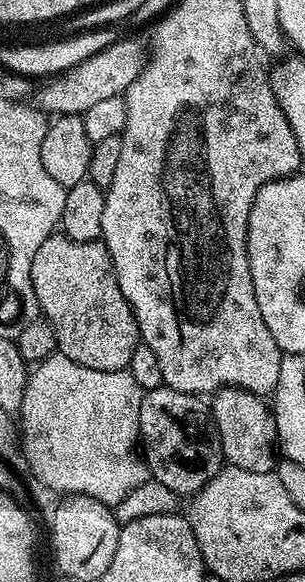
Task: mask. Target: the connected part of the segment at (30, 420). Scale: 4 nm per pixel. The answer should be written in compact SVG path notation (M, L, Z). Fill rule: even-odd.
M56 353L52 357L48 357L44 362L37 364L29 372L26 380L24 401L20 412L20 438L22 450L26 452L26 465L29 474L34 474L44 486L51 487L54 491L62 491L61 494L63 496L87 495L107 505L117 505L120 501L124 501L124 497L128 497L128 493L132 493L132 489L144 485L148 478L146 461L140 450L140 440L138 438L140 401L143 394L144 392L140 389L140 385L136 385L136 381L132 381L129 370L97 371L96 369L84 369L84 365L76 365L76 361L72 361L60 353Z

